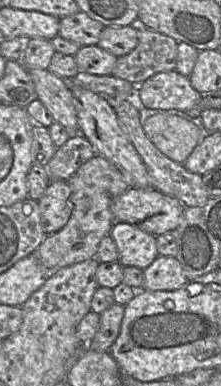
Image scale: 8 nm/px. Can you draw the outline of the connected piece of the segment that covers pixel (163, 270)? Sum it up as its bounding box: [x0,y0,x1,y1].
[143,256,189,291]

